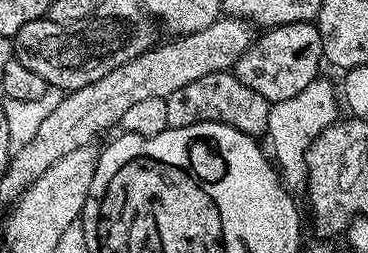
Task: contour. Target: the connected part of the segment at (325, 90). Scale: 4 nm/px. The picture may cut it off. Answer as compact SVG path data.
M326 77L314 79L297 97L289 97L289 101L277 101L271 104L269 109L269 125L267 126L266 138L271 139L279 152L273 155L274 162L280 172L295 175L306 172L307 169L307 148L325 129L329 129L340 118L341 99L337 94L337 87L330 83Z

